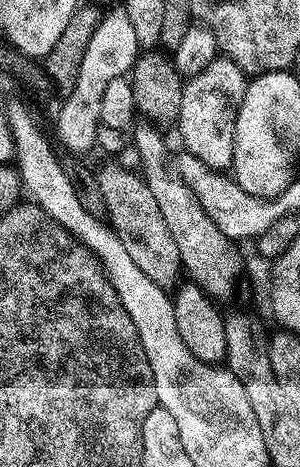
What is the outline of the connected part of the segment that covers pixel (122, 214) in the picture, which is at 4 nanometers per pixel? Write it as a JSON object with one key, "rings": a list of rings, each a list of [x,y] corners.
{"rings":[[[119,166],[99,171],[97,177],[100,194],[104,194],[108,223],[120,242],[124,242],[124,250],[128,250],[132,262],[136,262],[156,286],[173,289],[184,276],[180,250],[176,250],[176,241],[172,239],[172,233],[164,223],[164,214],[160,214],[160,206],[156,206],[156,197],[148,190],[145,179],[137,171]]]}

